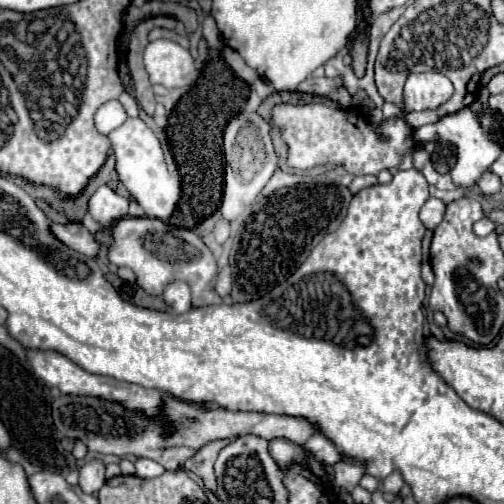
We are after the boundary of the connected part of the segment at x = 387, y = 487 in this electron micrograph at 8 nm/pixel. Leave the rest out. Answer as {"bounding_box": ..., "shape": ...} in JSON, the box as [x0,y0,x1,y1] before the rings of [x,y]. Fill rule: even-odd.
{"bounding_box":[383,471,403,495],"shape":[[[393,471],[387,479],[383,479],[383,491],[385,493],[397,495],[401,491],[401,487],[403,487],[403,477],[397,471]]]}

